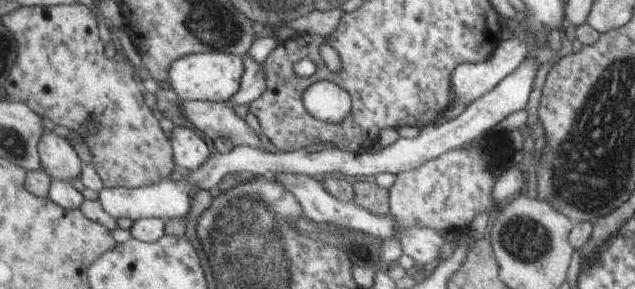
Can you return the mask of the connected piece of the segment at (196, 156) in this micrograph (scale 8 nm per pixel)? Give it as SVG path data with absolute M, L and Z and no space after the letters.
M174 126L167 134L174 164L181 172L194 171L208 159L209 152L205 140L195 134L195 131Z

